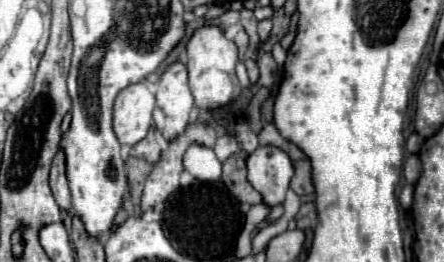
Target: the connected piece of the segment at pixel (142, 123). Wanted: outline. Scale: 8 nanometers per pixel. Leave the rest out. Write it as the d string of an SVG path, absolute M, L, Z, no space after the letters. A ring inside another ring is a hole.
M146 82L124 88L114 102L114 134L120 144L138 144L152 126L154 96Z

